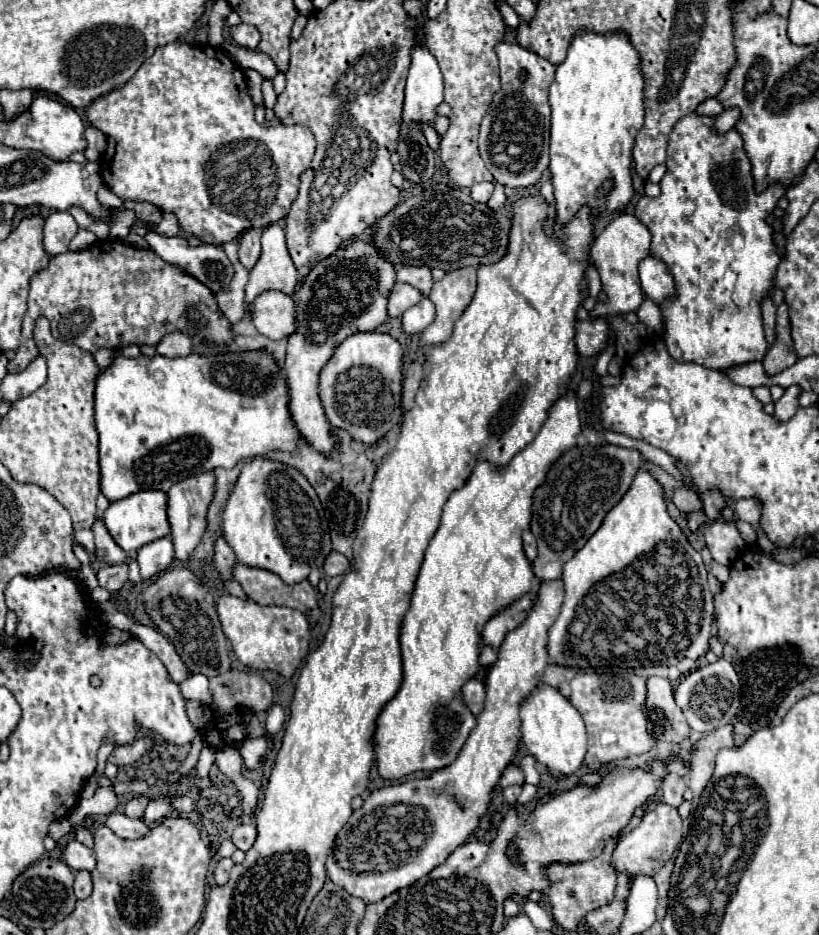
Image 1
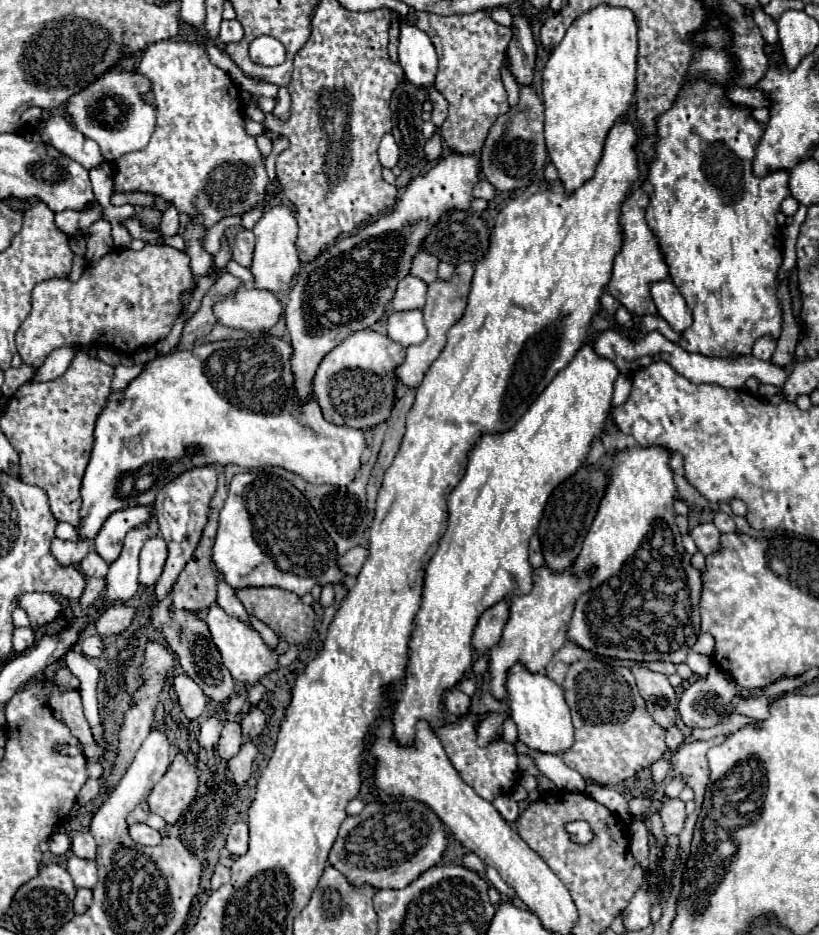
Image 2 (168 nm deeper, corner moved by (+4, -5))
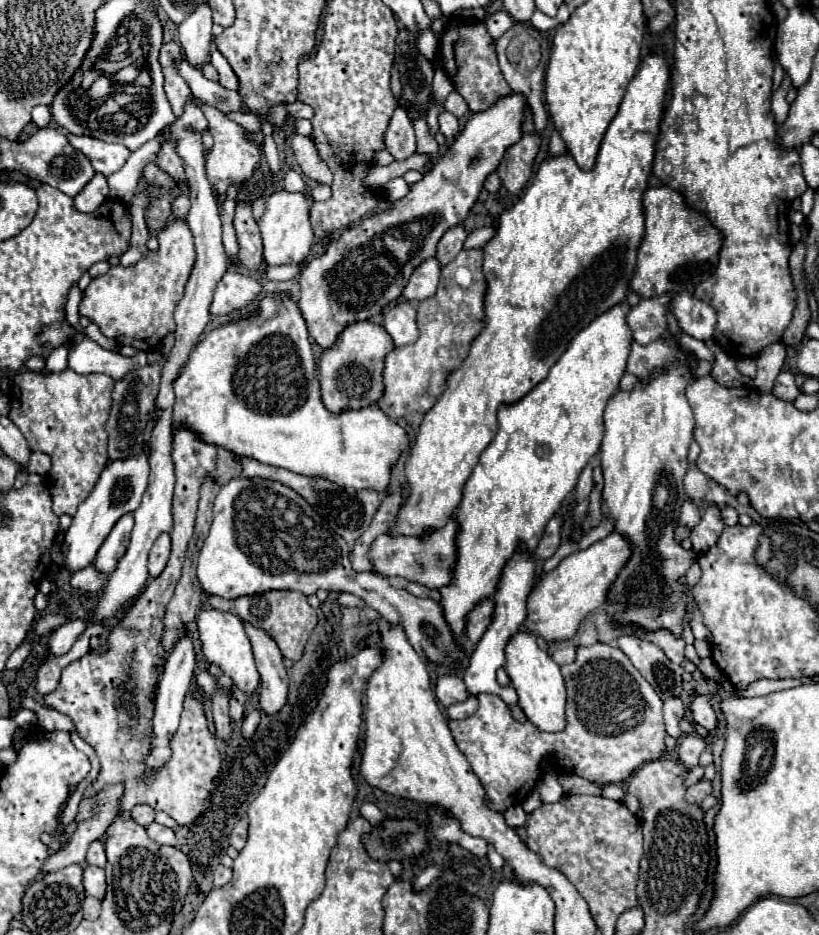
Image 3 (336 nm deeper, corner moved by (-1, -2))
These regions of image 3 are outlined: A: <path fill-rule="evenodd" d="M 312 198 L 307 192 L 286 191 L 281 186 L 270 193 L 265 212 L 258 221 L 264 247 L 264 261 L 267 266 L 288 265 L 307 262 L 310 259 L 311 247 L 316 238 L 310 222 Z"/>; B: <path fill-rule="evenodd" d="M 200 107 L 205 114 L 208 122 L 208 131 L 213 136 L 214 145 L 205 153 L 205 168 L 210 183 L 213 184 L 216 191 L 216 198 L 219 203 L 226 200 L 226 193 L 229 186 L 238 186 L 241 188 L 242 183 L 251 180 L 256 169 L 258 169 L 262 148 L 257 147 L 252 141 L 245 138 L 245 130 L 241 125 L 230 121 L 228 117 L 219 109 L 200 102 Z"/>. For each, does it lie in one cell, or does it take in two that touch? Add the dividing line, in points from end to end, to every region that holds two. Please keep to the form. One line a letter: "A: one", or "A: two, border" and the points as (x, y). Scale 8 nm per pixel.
A: one
B: one

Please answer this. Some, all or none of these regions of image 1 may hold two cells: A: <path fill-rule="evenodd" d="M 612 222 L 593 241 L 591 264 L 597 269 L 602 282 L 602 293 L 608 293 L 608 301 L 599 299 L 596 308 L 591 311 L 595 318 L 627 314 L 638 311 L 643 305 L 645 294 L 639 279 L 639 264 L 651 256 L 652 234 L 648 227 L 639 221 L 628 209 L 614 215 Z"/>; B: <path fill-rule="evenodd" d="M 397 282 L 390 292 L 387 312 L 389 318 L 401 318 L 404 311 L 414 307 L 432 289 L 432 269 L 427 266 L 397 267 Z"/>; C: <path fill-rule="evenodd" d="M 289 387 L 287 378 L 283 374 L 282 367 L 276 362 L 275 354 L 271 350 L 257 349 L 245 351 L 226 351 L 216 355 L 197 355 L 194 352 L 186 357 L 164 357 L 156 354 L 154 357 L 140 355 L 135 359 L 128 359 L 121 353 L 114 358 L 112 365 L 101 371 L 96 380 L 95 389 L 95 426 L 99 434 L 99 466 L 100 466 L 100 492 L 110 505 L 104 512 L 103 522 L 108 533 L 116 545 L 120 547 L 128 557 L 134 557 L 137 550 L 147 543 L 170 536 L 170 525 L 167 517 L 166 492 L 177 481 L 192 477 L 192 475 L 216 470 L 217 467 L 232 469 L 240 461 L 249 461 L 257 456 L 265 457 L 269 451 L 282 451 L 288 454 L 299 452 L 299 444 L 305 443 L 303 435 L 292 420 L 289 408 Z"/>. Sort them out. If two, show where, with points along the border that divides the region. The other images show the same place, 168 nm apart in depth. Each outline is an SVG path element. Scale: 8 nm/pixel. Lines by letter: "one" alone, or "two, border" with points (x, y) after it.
A: one
B: two, border (397, 281), (409, 282), (424, 296)
C: two, border (165, 492), (160, 490), (139, 490), (131, 495), (113, 500), (110, 503)

